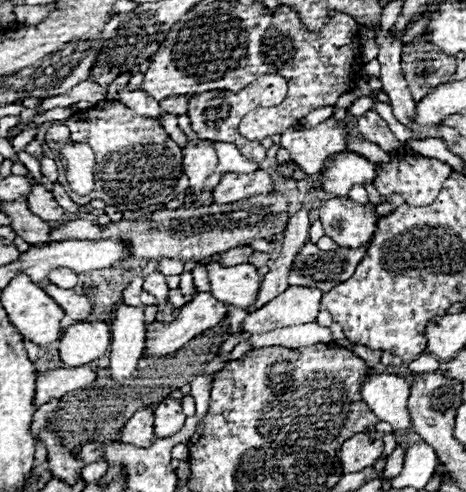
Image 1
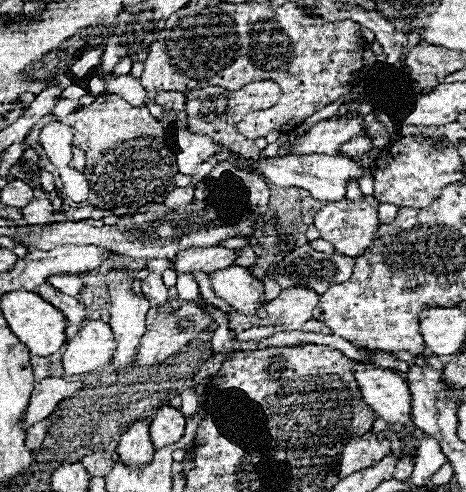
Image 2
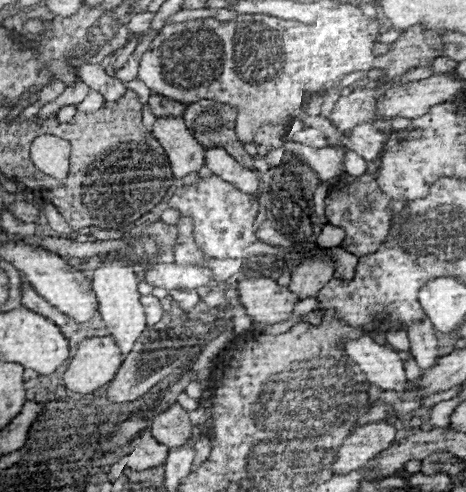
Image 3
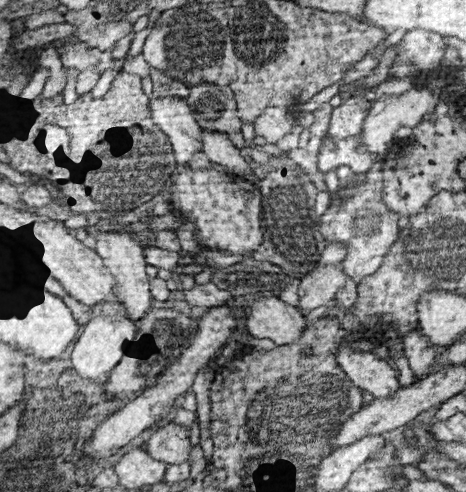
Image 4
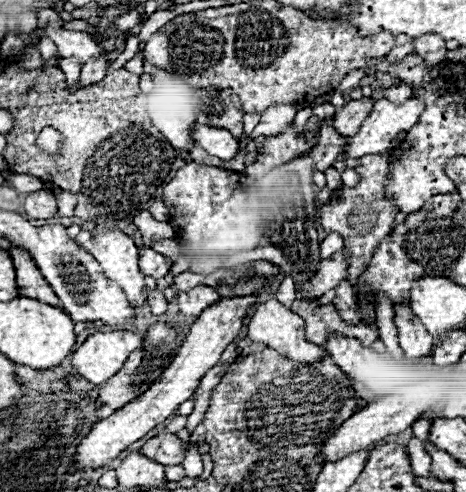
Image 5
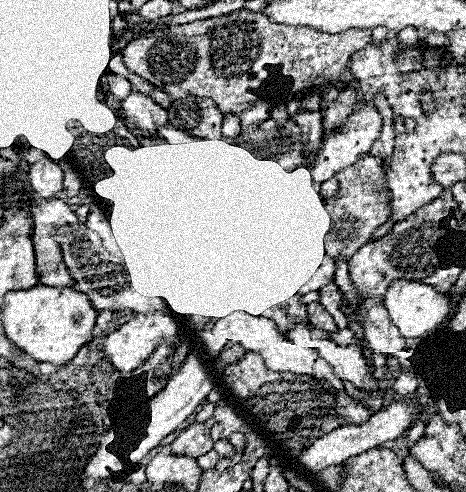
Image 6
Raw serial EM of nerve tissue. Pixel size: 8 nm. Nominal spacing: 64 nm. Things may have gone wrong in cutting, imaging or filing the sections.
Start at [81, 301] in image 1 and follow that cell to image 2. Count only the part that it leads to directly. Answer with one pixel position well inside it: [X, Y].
[69, 306]

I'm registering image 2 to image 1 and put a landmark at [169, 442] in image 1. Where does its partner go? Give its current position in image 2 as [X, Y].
[168, 447]

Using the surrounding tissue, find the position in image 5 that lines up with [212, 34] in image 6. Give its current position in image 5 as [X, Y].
[238, 22]

